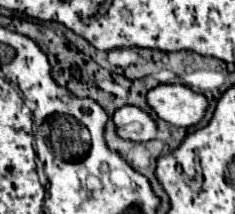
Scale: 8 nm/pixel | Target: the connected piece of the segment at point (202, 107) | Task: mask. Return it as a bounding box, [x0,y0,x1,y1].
[146,85,208,127]

